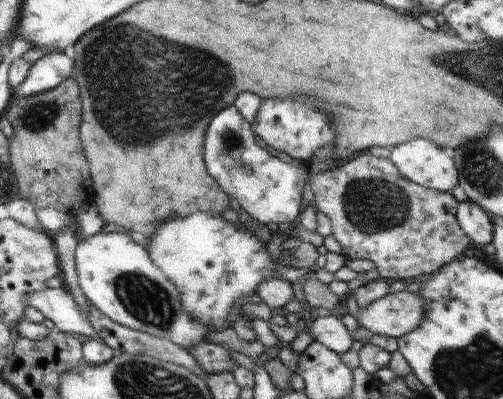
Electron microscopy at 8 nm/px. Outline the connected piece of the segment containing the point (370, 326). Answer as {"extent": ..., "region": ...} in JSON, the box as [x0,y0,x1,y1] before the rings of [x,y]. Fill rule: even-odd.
{"extent":[357,291,427,338],"region":[[[401,291],[357,310],[357,322],[374,334],[399,338],[421,326],[427,312],[427,300],[421,294]]]}

